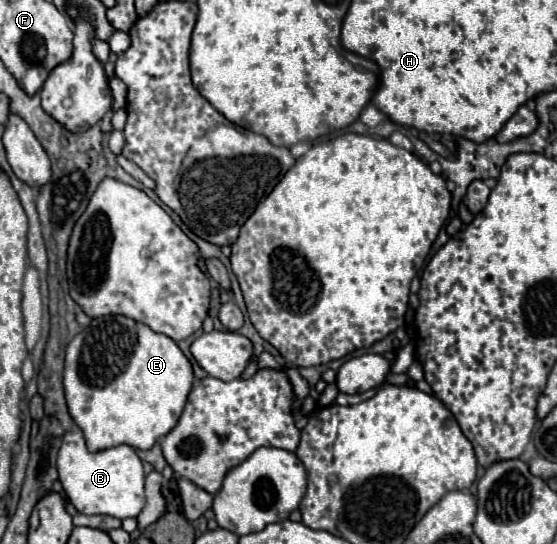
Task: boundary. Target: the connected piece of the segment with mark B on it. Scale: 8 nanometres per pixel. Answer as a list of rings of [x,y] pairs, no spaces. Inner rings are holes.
[[[70,430],[62,438],[62,448],[58,452],[58,478],[66,496],[82,514],[106,514],[124,520],[138,516],[144,508],[144,470],[132,446],[120,444],[92,454],[86,448],[84,434],[80,430]]]

